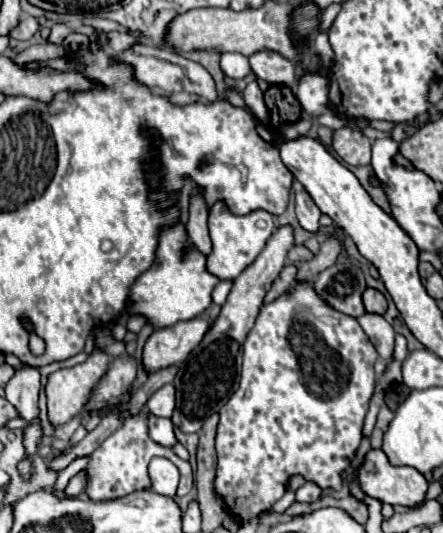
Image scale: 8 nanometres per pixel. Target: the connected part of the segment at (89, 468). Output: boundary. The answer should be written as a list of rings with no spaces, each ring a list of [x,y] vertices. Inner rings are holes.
[[[138,411],[134,415],[126,415],[122,425],[90,455],[86,465],[86,495],[92,501],[108,501],[120,499],[140,489],[150,489],[152,481],[148,477],[148,463],[152,457],[168,457],[180,471],[180,483],[176,491],[177,496],[187,494],[194,486],[194,475],[188,461],[182,461],[172,449],[154,443],[148,435],[148,413]]]

